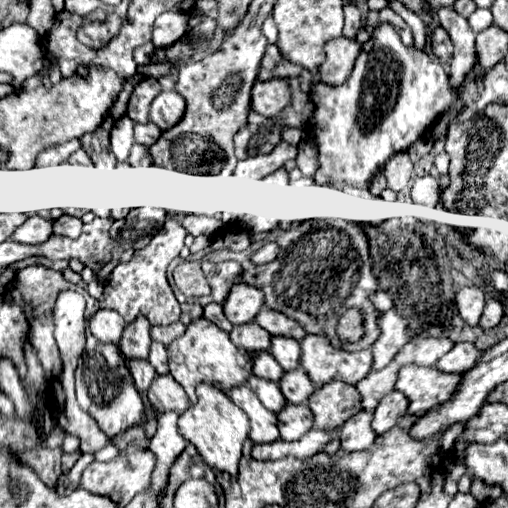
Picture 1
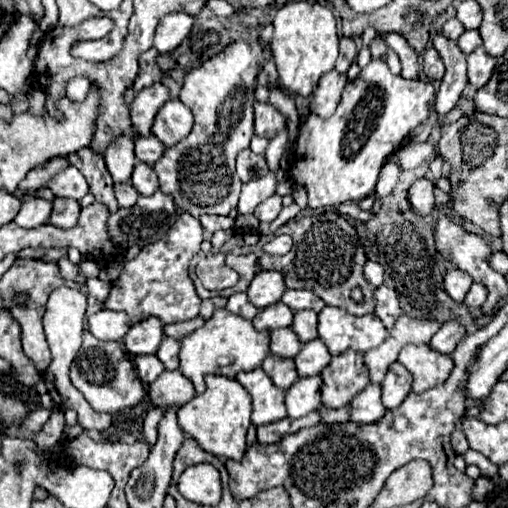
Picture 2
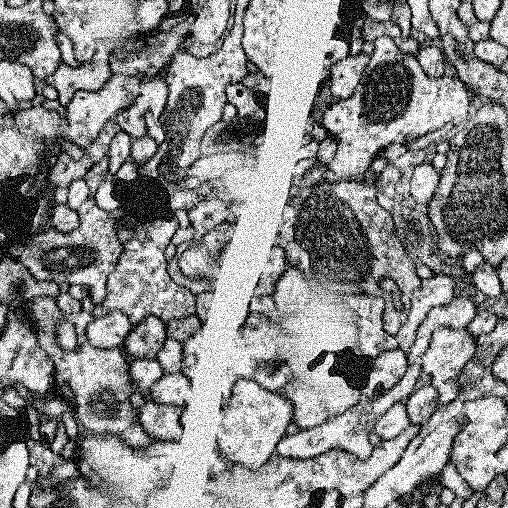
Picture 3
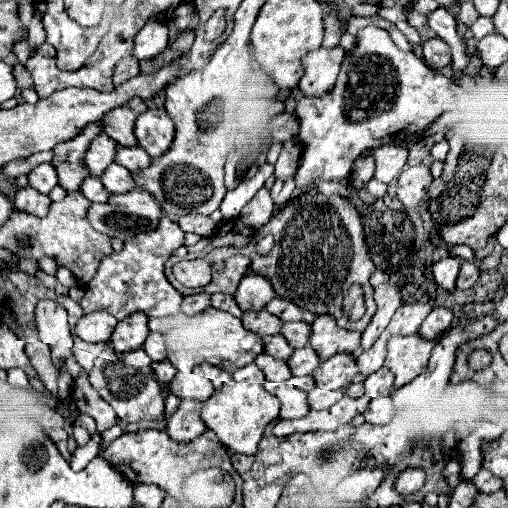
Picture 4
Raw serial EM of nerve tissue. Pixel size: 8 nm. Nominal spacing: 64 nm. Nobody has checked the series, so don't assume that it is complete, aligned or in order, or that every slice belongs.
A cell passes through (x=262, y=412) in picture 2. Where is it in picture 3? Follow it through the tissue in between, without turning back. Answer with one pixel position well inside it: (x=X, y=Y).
(x=309, y=412)

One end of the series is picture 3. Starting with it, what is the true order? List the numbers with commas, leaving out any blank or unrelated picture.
3, 4, 1, 2

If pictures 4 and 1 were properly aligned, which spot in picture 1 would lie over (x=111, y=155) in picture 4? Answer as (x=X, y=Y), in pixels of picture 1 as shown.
(x=134, y=134)

